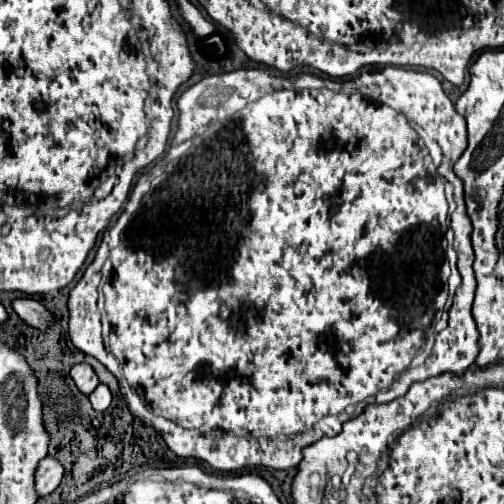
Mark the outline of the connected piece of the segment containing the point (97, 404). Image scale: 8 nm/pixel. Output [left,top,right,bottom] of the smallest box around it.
[89,385,111,411]

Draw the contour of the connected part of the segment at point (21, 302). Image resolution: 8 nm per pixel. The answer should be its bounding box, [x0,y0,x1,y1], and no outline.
[11,297,53,329]

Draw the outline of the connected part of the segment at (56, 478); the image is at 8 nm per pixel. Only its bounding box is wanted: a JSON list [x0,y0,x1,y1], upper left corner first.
[35,457,63,497]

